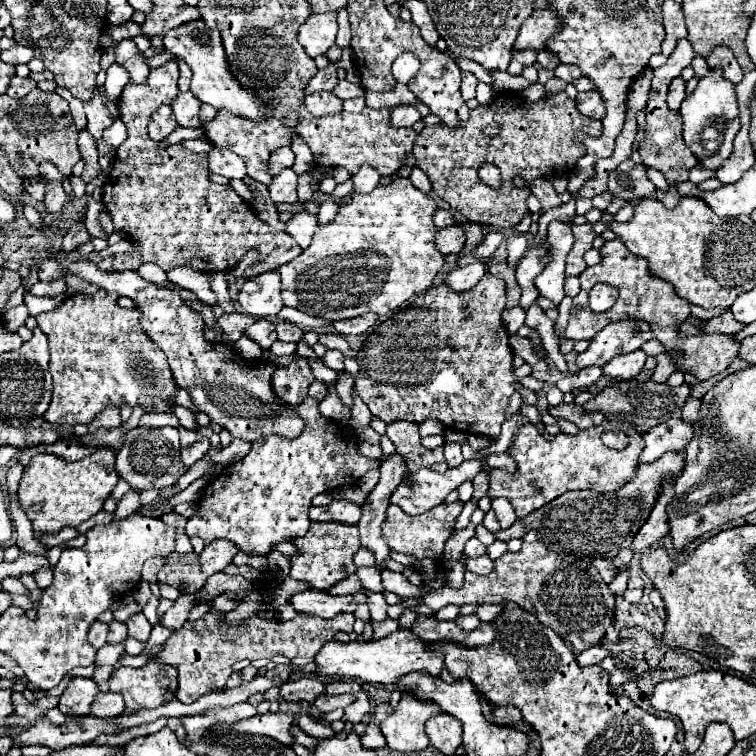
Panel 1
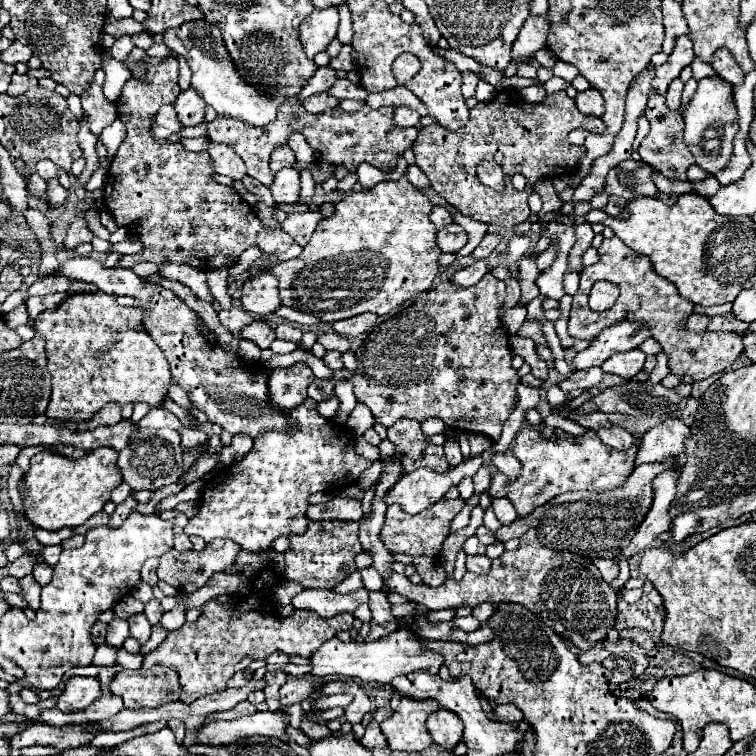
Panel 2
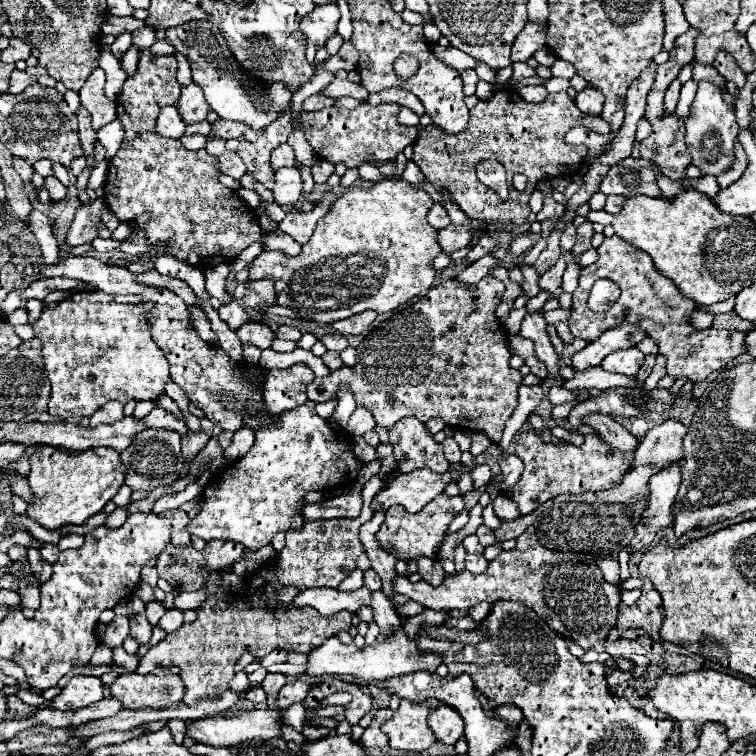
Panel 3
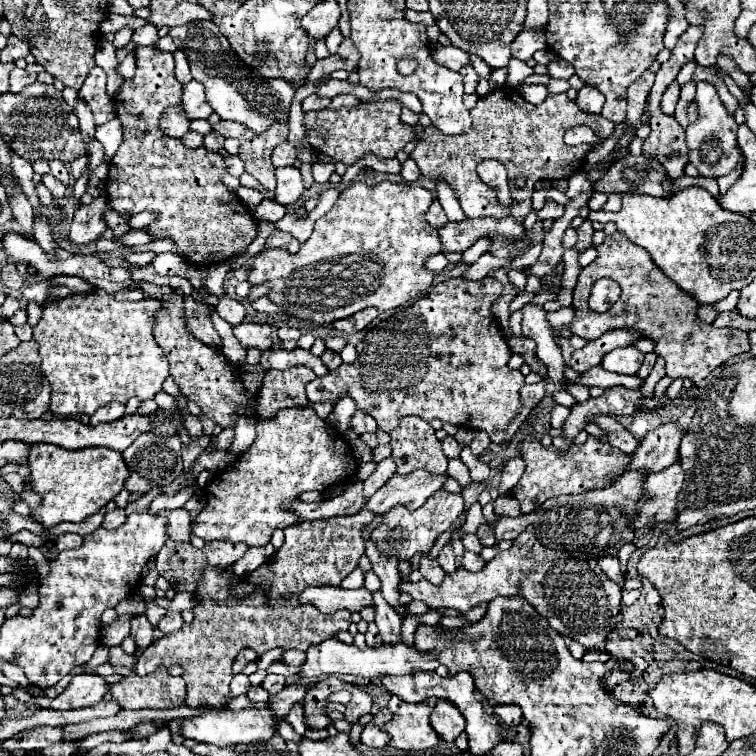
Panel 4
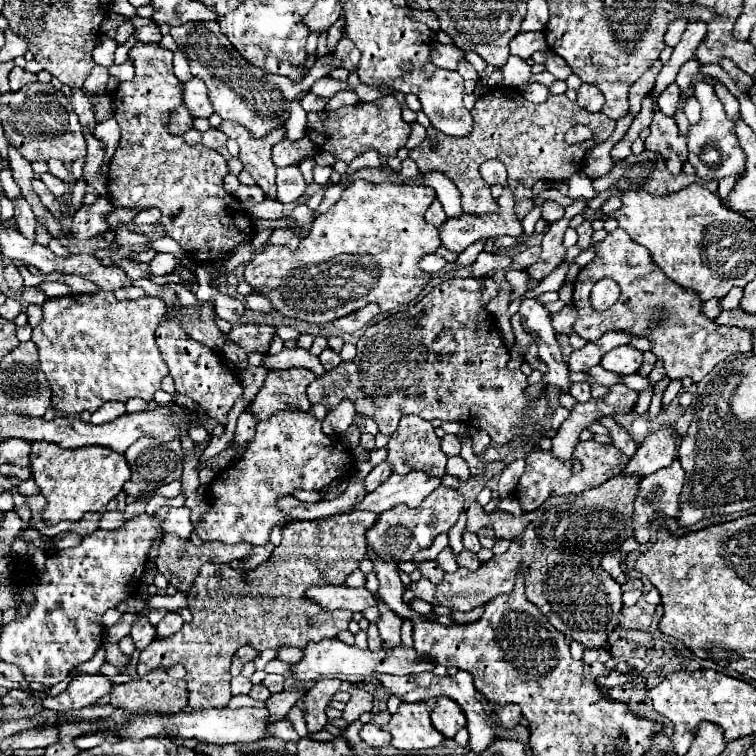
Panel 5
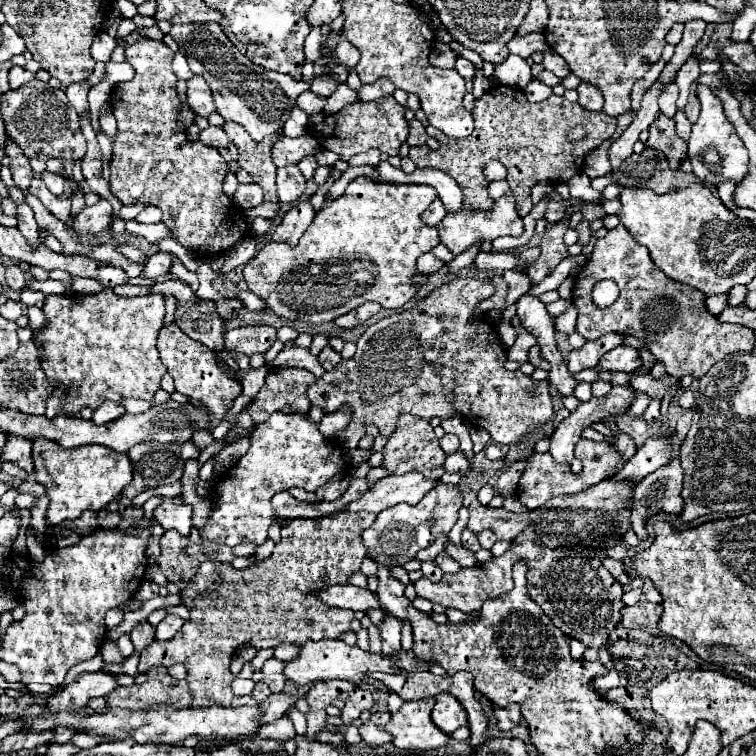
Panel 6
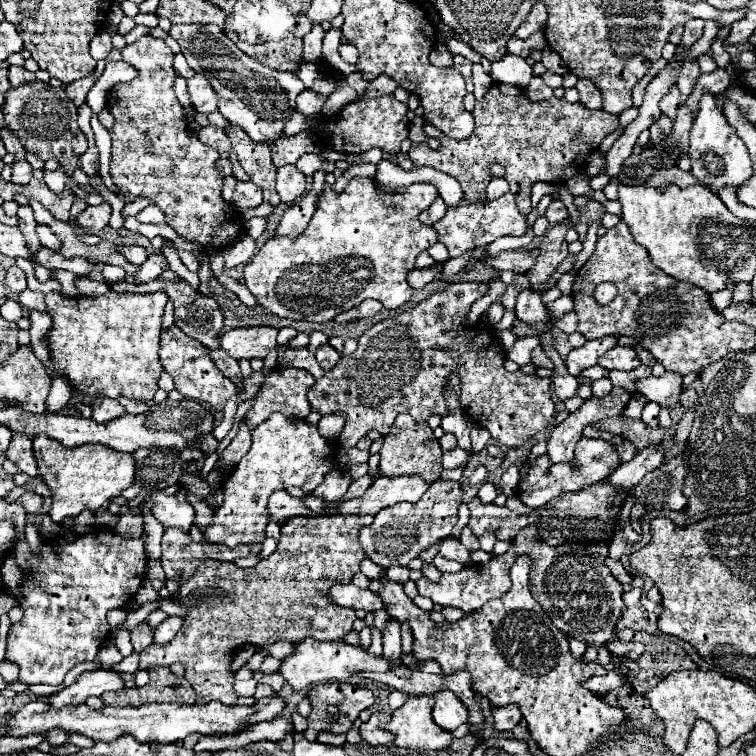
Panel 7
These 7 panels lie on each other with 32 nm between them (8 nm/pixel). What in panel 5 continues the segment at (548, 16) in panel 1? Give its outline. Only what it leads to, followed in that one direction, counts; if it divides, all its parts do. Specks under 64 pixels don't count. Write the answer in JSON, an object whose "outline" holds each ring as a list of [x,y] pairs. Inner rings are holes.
{"outline":[[[520,32],[510,42],[510,52],[522,60],[528,60],[536,50],[548,50],[544,32]]]}

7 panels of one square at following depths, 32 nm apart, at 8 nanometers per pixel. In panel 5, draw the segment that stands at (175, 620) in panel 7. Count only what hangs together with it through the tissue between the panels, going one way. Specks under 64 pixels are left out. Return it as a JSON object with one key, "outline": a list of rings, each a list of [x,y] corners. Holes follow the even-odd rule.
{"outline":[[[168,612],[168,614],[162,618],[162,622],[156,626],[158,638],[168,638],[168,636],[172,636],[174,632],[178,632],[178,630],[182,628],[182,624],[184,624],[184,620],[182,620],[182,616],[180,616],[178,612]]]}

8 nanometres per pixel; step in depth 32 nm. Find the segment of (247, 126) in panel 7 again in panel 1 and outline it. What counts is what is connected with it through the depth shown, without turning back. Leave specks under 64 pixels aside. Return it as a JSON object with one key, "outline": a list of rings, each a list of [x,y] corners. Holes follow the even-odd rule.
{"outline":[[[192,20],[186,22],[174,30],[168,30],[168,34],[164,36],[164,48],[170,50],[174,56],[182,58],[194,72],[192,76],[192,86],[190,92],[202,102],[202,104],[210,104],[216,110],[230,110],[234,114],[246,116],[250,120],[258,120],[260,108],[264,106],[254,94],[250,94],[248,90],[244,90],[238,80],[232,76],[232,72],[228,70],[228,62],[226,62],[226,54],[224,54],[224,46],[220,40],[220,32],[206,28],[204,20]]]}

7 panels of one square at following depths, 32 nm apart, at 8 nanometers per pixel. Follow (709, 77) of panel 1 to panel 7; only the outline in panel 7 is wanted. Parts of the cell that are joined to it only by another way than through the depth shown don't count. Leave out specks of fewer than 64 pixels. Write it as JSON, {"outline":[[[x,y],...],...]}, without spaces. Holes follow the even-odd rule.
{"outline":[[[706,90],[702,94],[702,98],[700,98],[698,118],[692,124],[688,156],[692,160],[692,174],[704,186],[710,186],[714,192],[718,192],[726,184],[738,188],[752,174],[752,162],[750,162],[750,156],[748,156],[748,150],[746,150],[744,142],[738,138],[736,130],[724,118],[722,110],[716,104],[716,96],[712,96]]]}

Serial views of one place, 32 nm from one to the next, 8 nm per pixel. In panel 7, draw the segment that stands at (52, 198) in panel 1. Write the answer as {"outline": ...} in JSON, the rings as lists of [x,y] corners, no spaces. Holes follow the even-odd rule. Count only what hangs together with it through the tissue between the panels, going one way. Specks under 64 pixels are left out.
{"outline":[[[56,170],[56,172],[44,172],[44,182],[46,186],[56,192],[56,194],[62,194],[66,192],[66,182],[68,182],[68,174],[66,170]]]}

